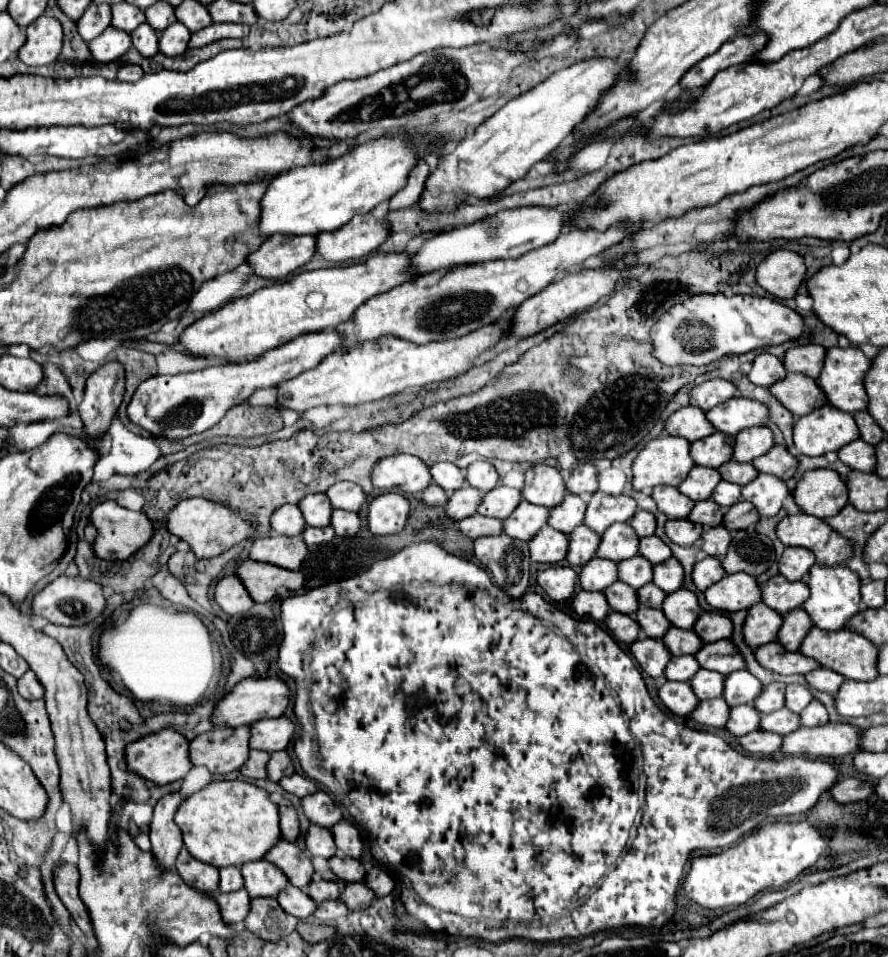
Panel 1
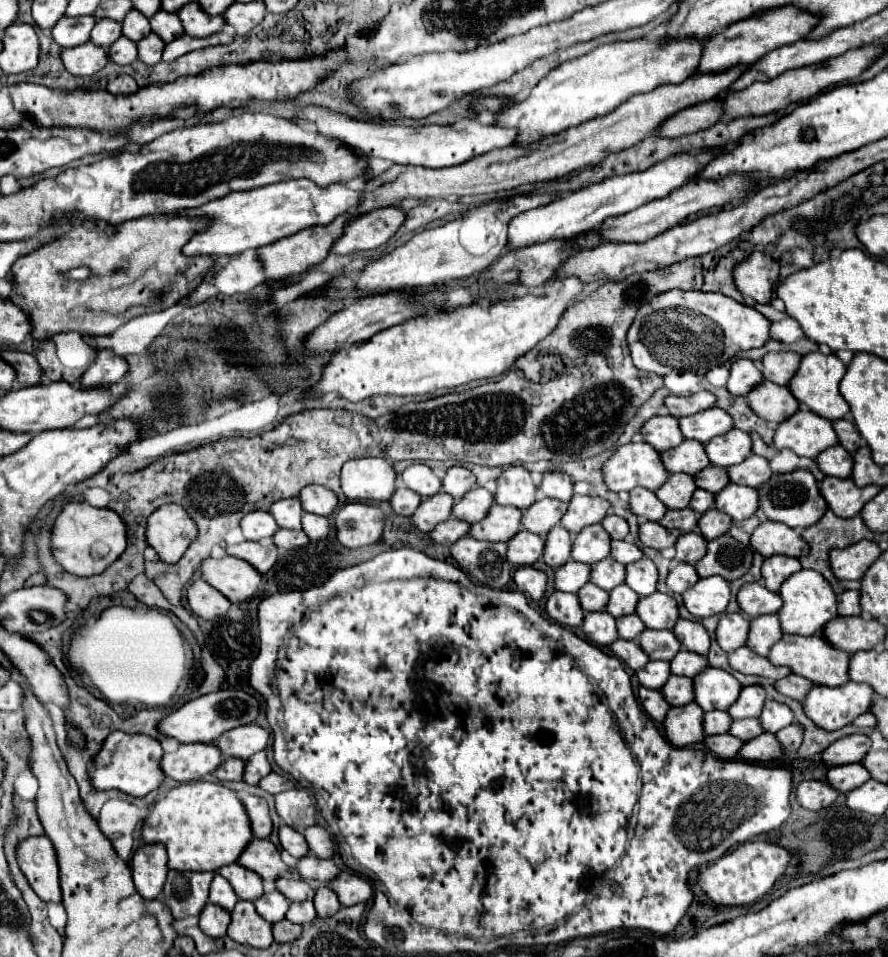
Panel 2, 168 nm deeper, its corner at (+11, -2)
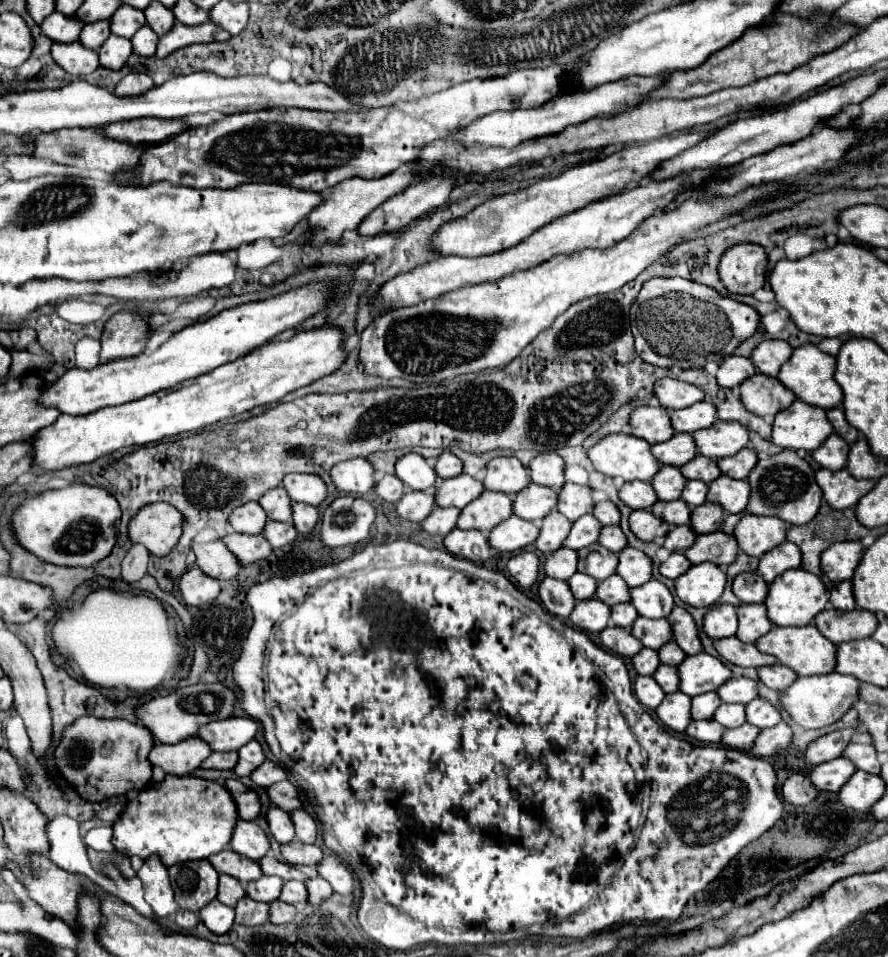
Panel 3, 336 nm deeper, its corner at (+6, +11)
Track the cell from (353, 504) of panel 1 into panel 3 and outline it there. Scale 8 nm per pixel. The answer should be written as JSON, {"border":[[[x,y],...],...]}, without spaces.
{"border":[[[287,474],[281,486],[287,490],[293,502],[303,502],[311,506],[319,506],[327,496],[325,482],[315,474]]]}

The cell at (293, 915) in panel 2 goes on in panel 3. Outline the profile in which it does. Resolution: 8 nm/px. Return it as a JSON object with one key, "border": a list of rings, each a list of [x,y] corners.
{"border":[[[297,880],[285,882],[279,900],[287,902],[287,904],[297,904],[297,902],[305,902],[305,904],[307,904],[307,890],[305,890],[305,884],[303,884],[303,882],[297,882]]]}

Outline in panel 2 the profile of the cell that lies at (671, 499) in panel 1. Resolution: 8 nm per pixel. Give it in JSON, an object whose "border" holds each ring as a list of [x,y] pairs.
{"border":[[[636,487],[630,491],[630,509],[632,513],[636,513],[640,519],[646,519],[646,521],[660,521],[668,511],[666,505],[658,501],[654,491],[642,489],[642,487]]]}

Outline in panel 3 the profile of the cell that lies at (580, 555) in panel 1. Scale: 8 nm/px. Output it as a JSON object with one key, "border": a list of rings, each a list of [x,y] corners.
{"border":[[[557,510],[549,512],[549,514],[543,518],[539,536],[537,536],[537,540],[535,540],[537,550],[541,550],[543,554],[555,552],[555,550],[563,544],[563,540],[567,538],[569,530],[571,530],[571,522],[569,522],[563,514],[559,514]]]}

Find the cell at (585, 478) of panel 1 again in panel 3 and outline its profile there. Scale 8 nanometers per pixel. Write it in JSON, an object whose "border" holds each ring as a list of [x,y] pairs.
{"border":[[[555,452],[537,454],[529,462],[527,470],[529,470],[531,482],[535,482],[539,486],[559,490],[563,486],[563,482],[565,482],[565,478],[563,478],[563,458],[557,456]]]}

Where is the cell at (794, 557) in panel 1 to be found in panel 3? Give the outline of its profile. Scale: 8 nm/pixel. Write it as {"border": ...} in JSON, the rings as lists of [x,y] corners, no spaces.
{"border":[[[783,542],[761,556],[757,572],[763,576],[763,580],[767,584],[771,584],[775,580],[775,576],[779,576],[785,570],[799,568],[799,564],[801,564],[799,548],[795,548],[795,544],[791,544],[791,542]]]}

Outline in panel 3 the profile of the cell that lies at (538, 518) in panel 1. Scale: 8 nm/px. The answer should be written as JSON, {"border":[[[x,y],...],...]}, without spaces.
{"border":[[[485,490],[479,498],[467,504],[457,520],[461,530],[479,530],[491,532],[499,522],[507,520],[513,514],[513,500],[503,492]]]}

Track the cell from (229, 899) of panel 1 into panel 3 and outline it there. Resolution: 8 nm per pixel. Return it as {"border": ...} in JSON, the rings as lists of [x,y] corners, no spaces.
{"border":[[[213,900],[211,904],[207,904],[207,908],[201,908],[199,910],[199,918],[201,922],[215,934],[227,934],[233,926],[233,908],[231,906],[225,906],[221,904],[219,900]]]}

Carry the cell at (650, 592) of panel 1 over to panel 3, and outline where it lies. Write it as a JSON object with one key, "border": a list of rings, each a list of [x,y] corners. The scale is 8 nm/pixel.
{"border":[[[613,574],[607,580],[597,584],[595,596],[601,602],[605,602],[607,606],[615,606],[619,602],[629,602],[629,586],[625,584],[625,580],[621,580],[617,574]]]}

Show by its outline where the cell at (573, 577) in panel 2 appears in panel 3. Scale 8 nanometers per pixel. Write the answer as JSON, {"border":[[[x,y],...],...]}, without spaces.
{"border":[[[559,548],[545,560],[545,574],[557,580],[569,580],[577,572],[577,552],[571,548]]]}

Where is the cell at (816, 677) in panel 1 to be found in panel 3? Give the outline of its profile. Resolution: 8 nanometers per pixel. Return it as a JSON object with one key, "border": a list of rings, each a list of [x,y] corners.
{"border":[[[781,664],[763,666],[763,668],[757,670],[757,676],[767,688],[773,688],[773,690],[779,690],[779,692],[783,692],[787,686],[791,686],[793,680],[797,678],[795,672],[791,672],[787,666],[781,666]]]}

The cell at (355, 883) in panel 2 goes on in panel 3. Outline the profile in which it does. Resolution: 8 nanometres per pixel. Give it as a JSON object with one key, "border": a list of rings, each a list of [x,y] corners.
{"border":[[[325,856],[323,860],[319,860],[317,872],[321,878],[325,878],[331,888],[339,894],[351,894],[353,892],[353,876],[347,868],[343,868],[343,864],[339,862],[337,856]]]}

